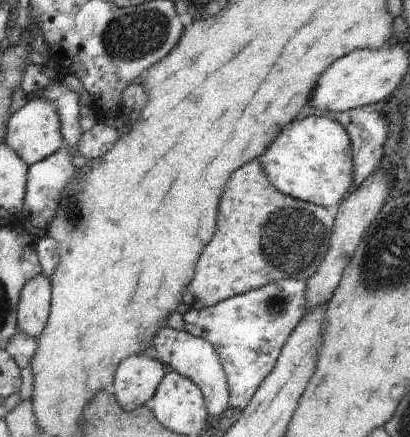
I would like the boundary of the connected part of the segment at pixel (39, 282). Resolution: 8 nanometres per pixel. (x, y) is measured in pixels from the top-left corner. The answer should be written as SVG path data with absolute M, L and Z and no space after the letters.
M42 272L23 287L17 304L17 328L33 339L38 339L49 319L51 280Z

